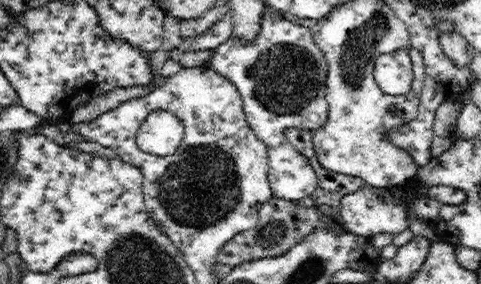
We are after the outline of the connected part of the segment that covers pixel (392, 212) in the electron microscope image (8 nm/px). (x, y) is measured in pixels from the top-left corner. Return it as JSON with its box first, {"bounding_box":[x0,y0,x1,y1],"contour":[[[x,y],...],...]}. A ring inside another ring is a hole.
{"bounding_box":[339,186,405,237],"contour":[[[371,186],[342,196],[339,210],[342,226],[369,237],[379,232],[394,235],[405,229],[405,209],[391,201],[388,188],[383,189],[384,199],[379,197],[379,188]]]}

